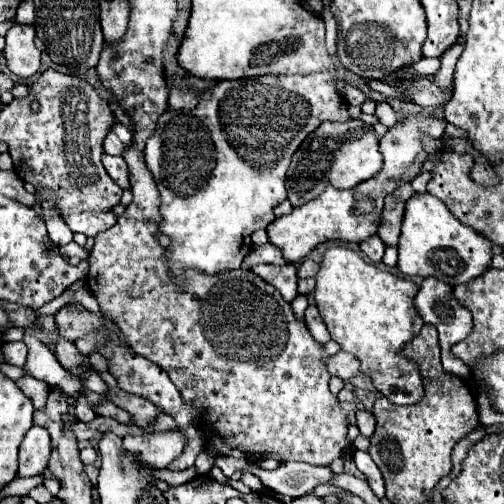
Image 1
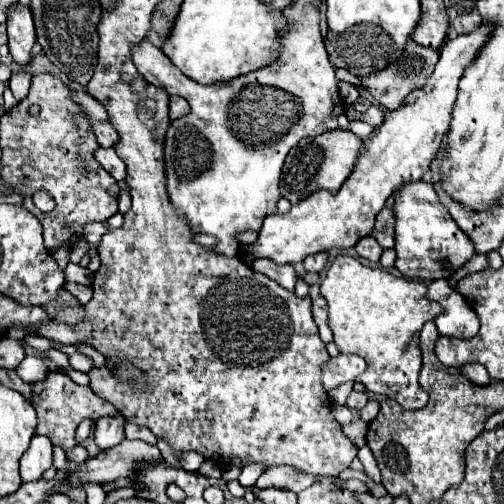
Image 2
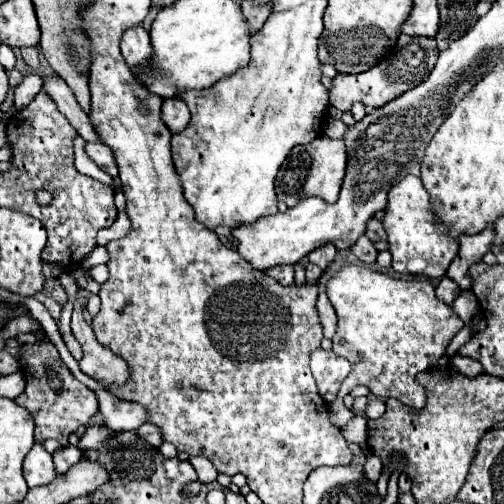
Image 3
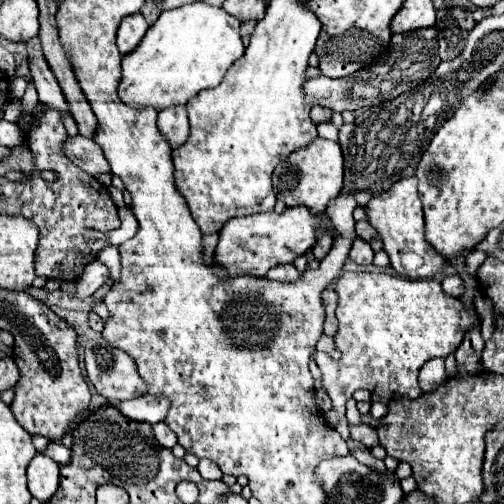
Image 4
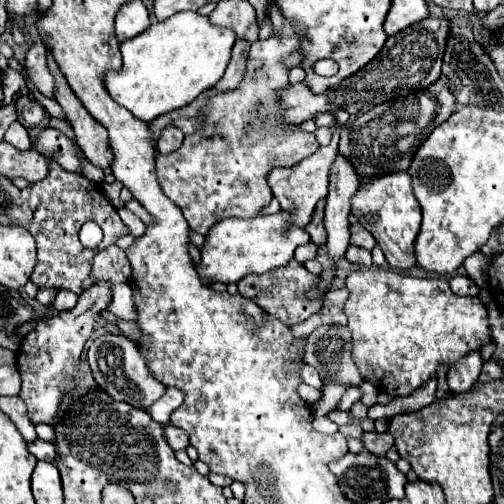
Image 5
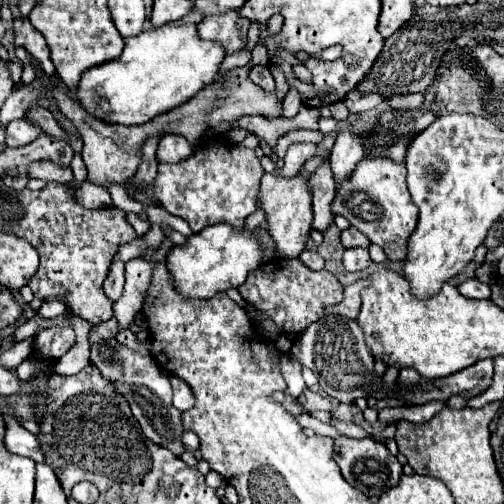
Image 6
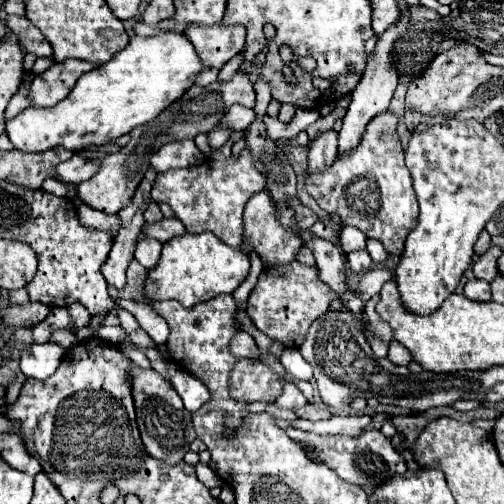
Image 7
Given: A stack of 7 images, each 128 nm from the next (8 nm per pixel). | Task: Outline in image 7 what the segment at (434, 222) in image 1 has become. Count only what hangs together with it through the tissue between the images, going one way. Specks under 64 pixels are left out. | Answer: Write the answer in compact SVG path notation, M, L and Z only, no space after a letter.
M390 110L372 118L356 152L336 156L330 170L306 172L306 192L322 210L338 214L344 226L360 228L368 238L380 240L390 254L400 256L420 210L410 170L404 164L404 148L398 140L396 126L398 116Z

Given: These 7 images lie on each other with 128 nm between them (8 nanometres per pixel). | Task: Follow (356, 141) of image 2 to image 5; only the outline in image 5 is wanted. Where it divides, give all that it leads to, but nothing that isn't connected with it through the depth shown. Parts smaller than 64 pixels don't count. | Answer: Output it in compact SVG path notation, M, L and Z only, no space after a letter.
M335 126L332 127L332 133L332 141L328 146L320 146L312 156L304 158L292 168L274 168L268 174L268 186L274 198L280 202L280 208L290 214L292 224L298 224L298 228L304 228L310 222L316 202L328 194L328 172L338 154L339 134Z

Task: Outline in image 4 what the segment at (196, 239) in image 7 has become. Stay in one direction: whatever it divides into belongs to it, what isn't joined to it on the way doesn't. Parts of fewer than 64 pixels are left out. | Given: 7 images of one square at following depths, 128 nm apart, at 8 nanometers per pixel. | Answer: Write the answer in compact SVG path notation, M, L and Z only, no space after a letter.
M304 206L286 208L282 214L266 212L266 214L252 214L244 218L232 218L218 232L218 246L214 252L214 260L216 264L224 266L230 276L236 274L266 276L270 268L280 264L292 264L296 256L306 254L316 242L318 224L322 224L334 236L334 228L328 216L326 214L312 216Z

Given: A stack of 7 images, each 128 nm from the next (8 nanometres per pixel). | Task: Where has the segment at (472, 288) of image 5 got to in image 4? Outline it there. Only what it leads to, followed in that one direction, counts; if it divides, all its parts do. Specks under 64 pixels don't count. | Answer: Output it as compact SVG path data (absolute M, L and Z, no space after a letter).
M452 274L452 276L446 276L442 280L442 288L444 292L448 292L450 296L462 296L464 294L464 282L458 274Z

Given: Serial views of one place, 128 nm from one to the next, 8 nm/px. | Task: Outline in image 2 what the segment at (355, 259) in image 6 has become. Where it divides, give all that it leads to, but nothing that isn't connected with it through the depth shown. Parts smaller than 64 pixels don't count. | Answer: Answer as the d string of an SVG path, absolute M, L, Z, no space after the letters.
M364 236L354 248L356 248L358 256L362 256L370 262L378 262L382 256L382 248L380 248L380 244L376 244L376 240L372 236Z

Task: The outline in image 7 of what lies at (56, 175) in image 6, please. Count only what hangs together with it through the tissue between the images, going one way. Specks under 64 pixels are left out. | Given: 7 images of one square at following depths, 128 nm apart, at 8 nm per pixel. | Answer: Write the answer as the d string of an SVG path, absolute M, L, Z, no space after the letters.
M74 154L70 160L56 166L56 174L58 174L58 180L62 180L66 184L68 182L80 184L80 182L92 178L98 172L98 168L100 168L100 162L94 162L94 160Z

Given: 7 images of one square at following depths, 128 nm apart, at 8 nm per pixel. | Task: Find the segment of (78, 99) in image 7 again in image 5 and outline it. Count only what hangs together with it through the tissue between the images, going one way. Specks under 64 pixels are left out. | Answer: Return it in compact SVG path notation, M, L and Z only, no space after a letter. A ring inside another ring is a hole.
M178 12L170 16L164 22L152 24L148 30L144 30L140 36L134 36L132 40L124 42L124 62L120 72L106 72L104 74L104 86L108 94L120 104L126 106L138 120L152 122L156 116L162 116L166 112L172 112L176 108L188 106L200 92L212 88L224 74L232 46L236 42L236 36L228 28L212 26L206 16L198 16L196 12ZM14 122L8 132L4 134L4 140L8 144L12 144L14 148L18 150L28 150L30 148L30 136L28 136L28 130L20 124L20 122Z

